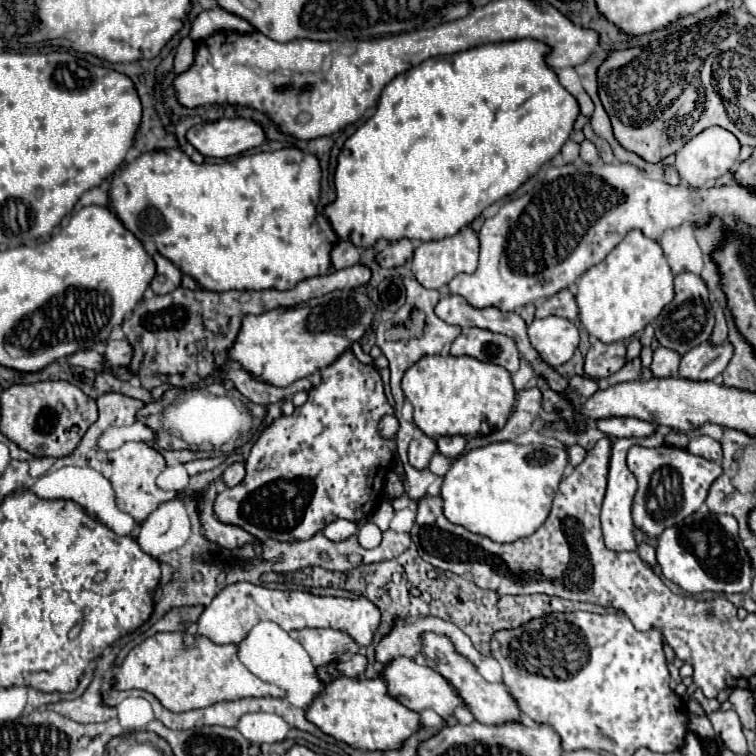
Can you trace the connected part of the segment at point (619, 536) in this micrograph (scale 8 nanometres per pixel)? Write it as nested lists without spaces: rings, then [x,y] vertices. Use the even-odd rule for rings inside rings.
[[[653,433],[649,437],[629,437],[629,439],[615,439],[611,445],[611,461],[609,461],[609,483],[607,483],[607,493],[603,499],[603,507],[601,507],[601,527],[603,527],[603,537],[605,537],[605,545],[613,551],[635,551],[637,543],[633,537],[633,519],[631,519],[631,501],[633,495],[637,491],[637,481],[633,477],[633,473],[627,469],[625,465],[625,455],[629,451],[629,447],[633,445],[643,445],[643,447],[659,447],[663,445],[663,435],[661,433]]]

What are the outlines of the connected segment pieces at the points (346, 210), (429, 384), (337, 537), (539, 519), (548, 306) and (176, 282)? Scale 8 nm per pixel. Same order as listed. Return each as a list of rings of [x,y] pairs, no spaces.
[[[515,39],[515,41],[501,41],[501,43],[487,43],[481,47],[473,47],[461,53],[453,55],[439,55],[423,61],[421,65],[409,69],[407,73],[401,73],[395,77],[381,93],[379,105],[375,115],[365,121],[343,145],[337,157],[337,169],[333,175],[335,181],[335,201],[325,207],[325,217],[329,219],[333,231],[337,233],[339,241],[349,241],[355,247],[371,247],[379,239],[385,239],[389,243],[395,243],[399,239],[421,239],[421,241],[431,241],[431,239],[443,239],[449,235],[455,235],[461,231],[465,225],[469,225],[473,219],[477,219],[485,207],[493,205],[497,199],[513,193],[519,185],[529,181],[541,165],[545,165],[553,155],[561,151],[561,145],[569,139],[569,133],[573,131],[573,121],[579,115],[579,105],[573,95],[569,95],[557,75],[547,67],[545,63],[547,55],[547,45],[535,41],[535,39]]]
[[[425,355],[407,369],[401,387],[413,405],[413,423],[435,439],[441,435],[487,435],[501,429],[515,401],[515,389],[507,369],[467,355]]]
[[[333,521],[331,525],[327,525],[327,529],[323,529],[323,535],[331,541],[345,541],[349,539],[351,535],[355,535],[359,529],[359,525],[355,521]]]
[[[489,443],[461,455],[441,485],[443,513],[451,523],[487,535],[497,543],[511,543],[535,533],[551,511],[553,497],[567,467],[565,447]]]
[[[567,289],[559,291],[555,297],[549,297],[541,303],[537,303],[537,311],[535,317],[549,317],[549,315],[559,315],[559,317],[567,317],[567,319],[577,319],[579,309],[575,303],[575,295]]]
[[[155,253],[153,259],[157,263],[157,275],[151,281],[151,289],[157,295],[167,295],[167,293],[175,291],[181,285],[181,271],[169,259],[165,259],[159,253]]]

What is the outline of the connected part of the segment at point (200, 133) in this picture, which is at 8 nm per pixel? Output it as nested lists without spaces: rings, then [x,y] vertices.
[[[219,119],[203,121],[187,131],[187,141],[203,155],[227,159],[265,141],[263,129],[251,119]]]

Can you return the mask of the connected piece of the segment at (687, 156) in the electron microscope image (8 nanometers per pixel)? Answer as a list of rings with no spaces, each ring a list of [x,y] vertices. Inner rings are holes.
[[[707,127],[705,131],[701,131],[693,139],[689,139],[677,151],[675,157],[677,157],[675,169],[679,171],[681,181],[691,187],[703,187],[707,181],[719,179],[721,175],[725,175],[733,167],[733,163],[739,157],[739,141],[731,131],[727,131],[723,127]]]

